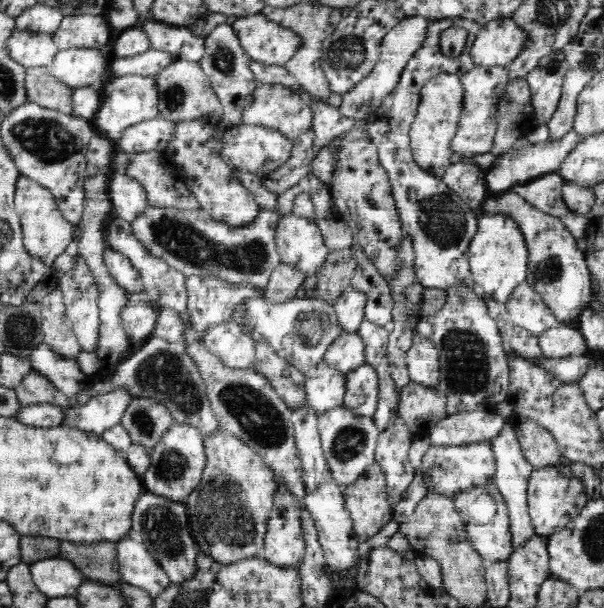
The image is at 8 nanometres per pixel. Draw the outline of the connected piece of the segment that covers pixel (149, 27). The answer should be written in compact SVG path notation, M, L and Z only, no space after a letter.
M140 18L137 27L144 28L153 49L167 53L173 61L201 62L205 56L205 39L193 35L189 27L175 27Z

